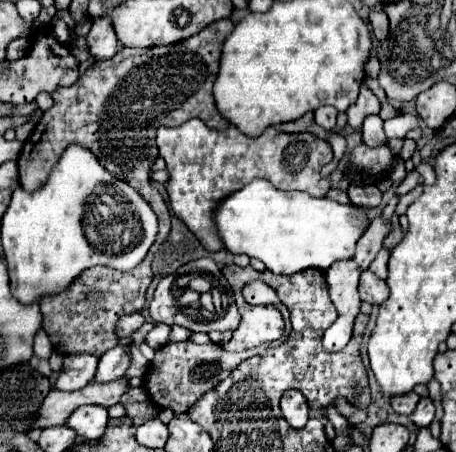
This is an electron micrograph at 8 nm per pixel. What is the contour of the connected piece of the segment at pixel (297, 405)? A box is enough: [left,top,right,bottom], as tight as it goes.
[280,389,308,429]

